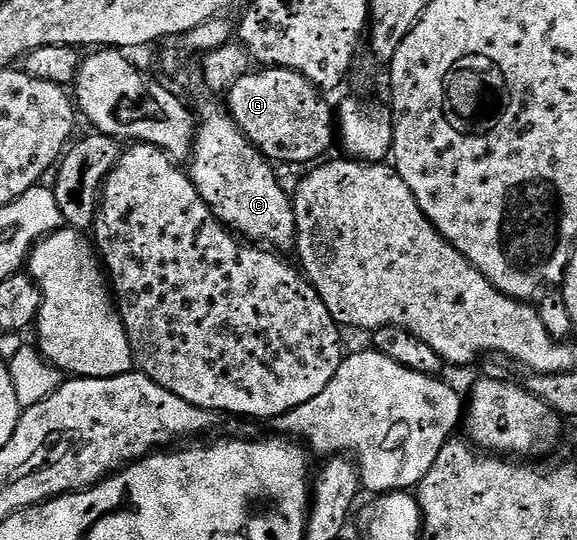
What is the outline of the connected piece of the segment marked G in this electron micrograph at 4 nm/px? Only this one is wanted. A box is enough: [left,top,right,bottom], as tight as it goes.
[226,67,334,165]

